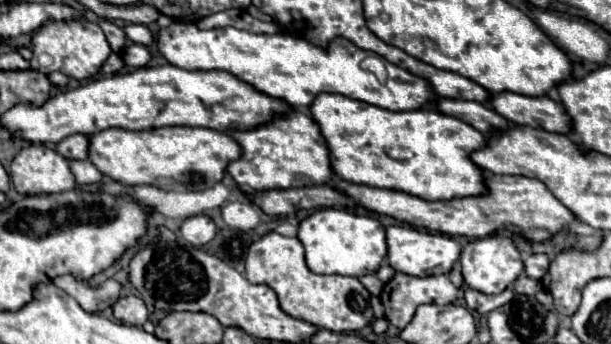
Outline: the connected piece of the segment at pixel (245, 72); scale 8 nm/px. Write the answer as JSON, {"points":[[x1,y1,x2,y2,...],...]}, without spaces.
{"points":[[174,21,174,27,166,27,162,29,162,37,158,39,158,49,160,53,166,57,168,63,182,67,182,69,200,69,200,71,210,71,210,69,220,69,226,73,232,73,234,77,238,77,240,81,252,85,256,91,286,101,290,107,308,107,312,103,312,99,318,93,340,93,344,97,356,99,356,101,364,101,382,109,390,109,390,111,410,111,410,109,418,109,422,105,426,105,426,101,430,101,430,97,436,97,434,91,430,89,428,81,422,81,420,77,410,75,408,71,384,61,386,71,388,71,388,79,386,83,378,83,378,79,364,71,360,67,362,59,366,59,370,53,358,49,354,43,346,41,344,37,336,37,328,49,320,49,314,47,312,43,308,43,302,37,290,35,290,33,276,33,276,35,256,35,256,33,248,33,242,29,234,29,234,27,226,27,226,29,208,29,202,31,198,29,194,23,182,23,182,21]]}

